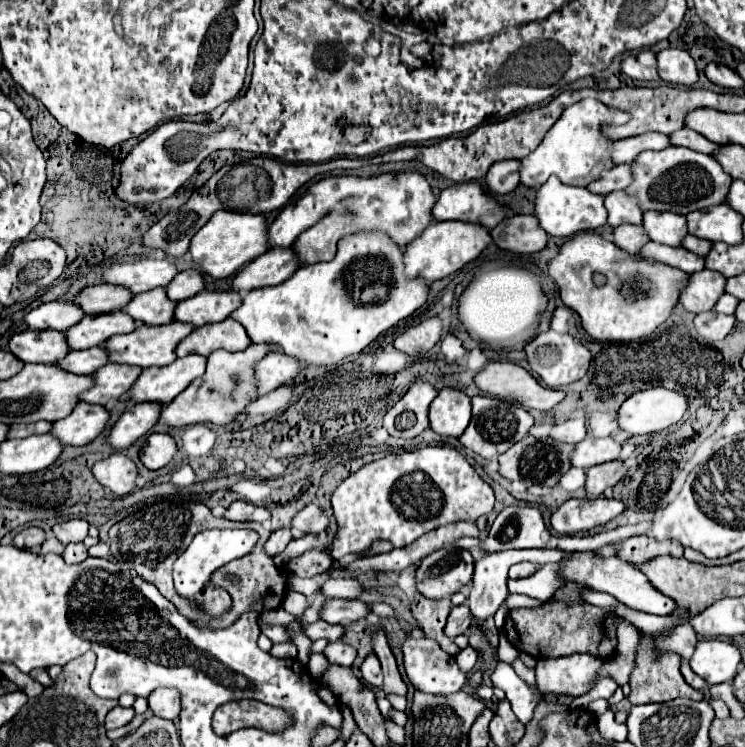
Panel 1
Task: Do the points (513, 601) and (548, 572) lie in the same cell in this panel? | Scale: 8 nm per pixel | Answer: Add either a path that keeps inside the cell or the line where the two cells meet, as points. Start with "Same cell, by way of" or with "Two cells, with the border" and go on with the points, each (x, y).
Two cells, with the border (511, 594), (515, 593), (520, 595), (532, 596), (534, 599), (546, 601)

